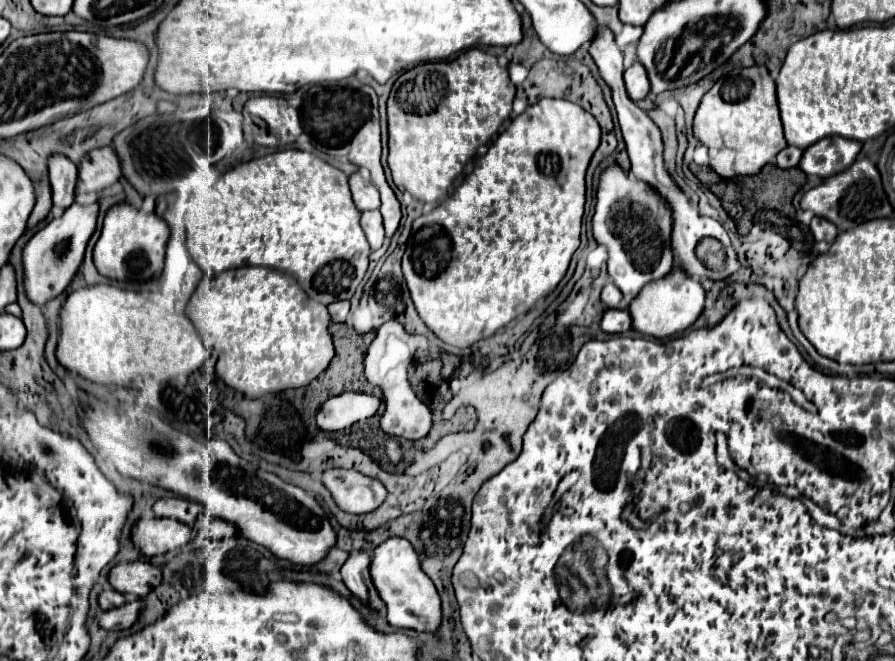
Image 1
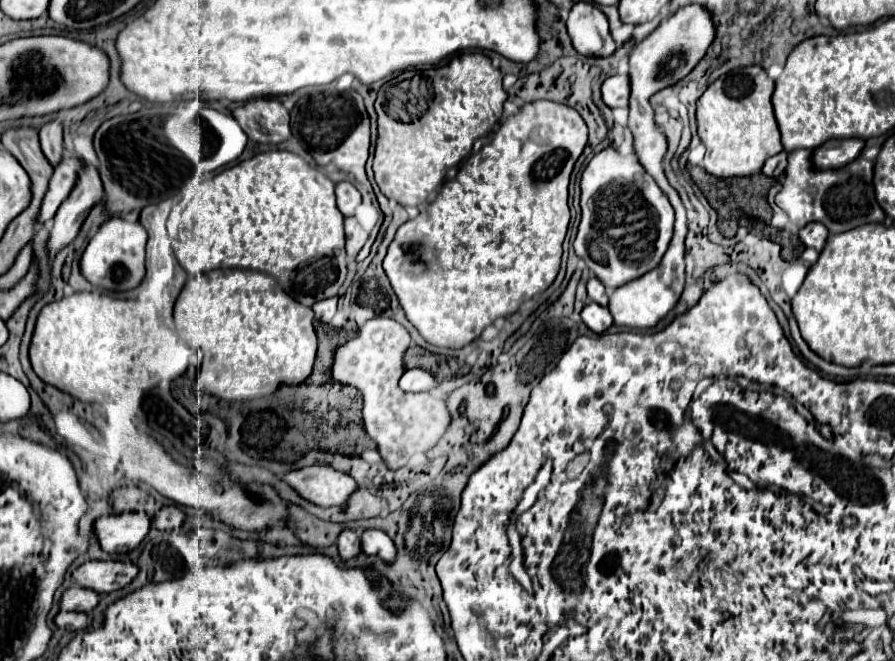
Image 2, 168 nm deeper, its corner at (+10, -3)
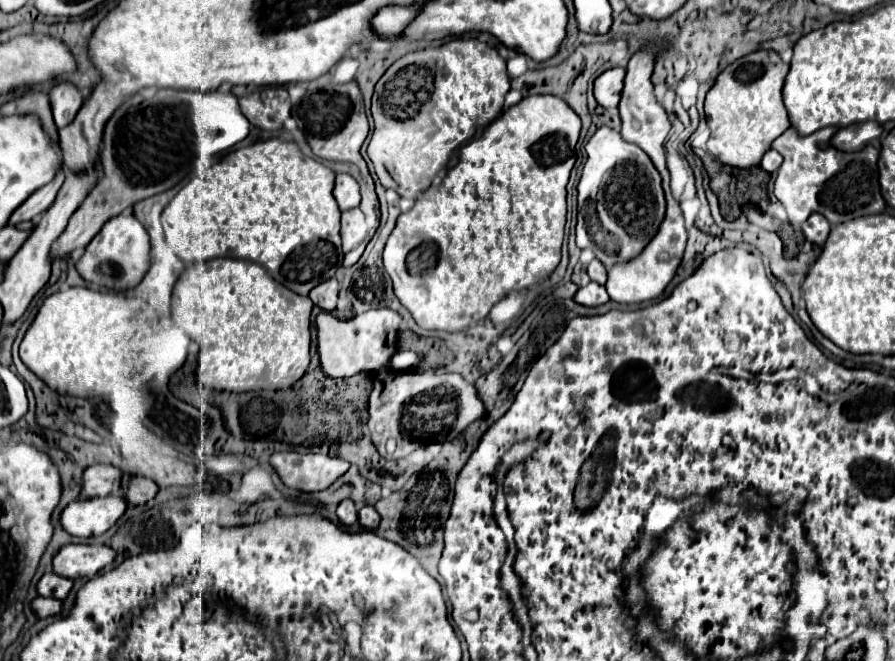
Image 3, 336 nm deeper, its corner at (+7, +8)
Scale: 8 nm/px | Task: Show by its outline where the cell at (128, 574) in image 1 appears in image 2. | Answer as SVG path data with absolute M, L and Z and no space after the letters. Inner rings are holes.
M88 560L72 572L72 578L82 588L90 588L94 592L112 592L130 584L136 574L138 568L128 562Z

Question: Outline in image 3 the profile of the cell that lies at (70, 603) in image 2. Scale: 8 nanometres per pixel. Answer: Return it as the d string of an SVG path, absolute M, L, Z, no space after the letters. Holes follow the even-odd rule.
M47 573L41 577L39 585L37 585L37 591L41 597L53 597L53 599L67 599L69 591L73 587L73 581L71 579L65 579L57 573Z

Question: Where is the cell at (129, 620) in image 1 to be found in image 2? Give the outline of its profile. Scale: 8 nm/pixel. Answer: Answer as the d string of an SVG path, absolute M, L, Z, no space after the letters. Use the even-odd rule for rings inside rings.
M58 612L56 618L54 618L54 624L62 630L78 632L78 630L84 630L90 624L90 620L82 612Z

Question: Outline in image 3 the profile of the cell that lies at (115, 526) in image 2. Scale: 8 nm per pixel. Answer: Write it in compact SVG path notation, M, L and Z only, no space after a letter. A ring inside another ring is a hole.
M123 495L81 499L63 509L61 525L67 533L77 537L99 537L107 533L129 509L129 503Z

